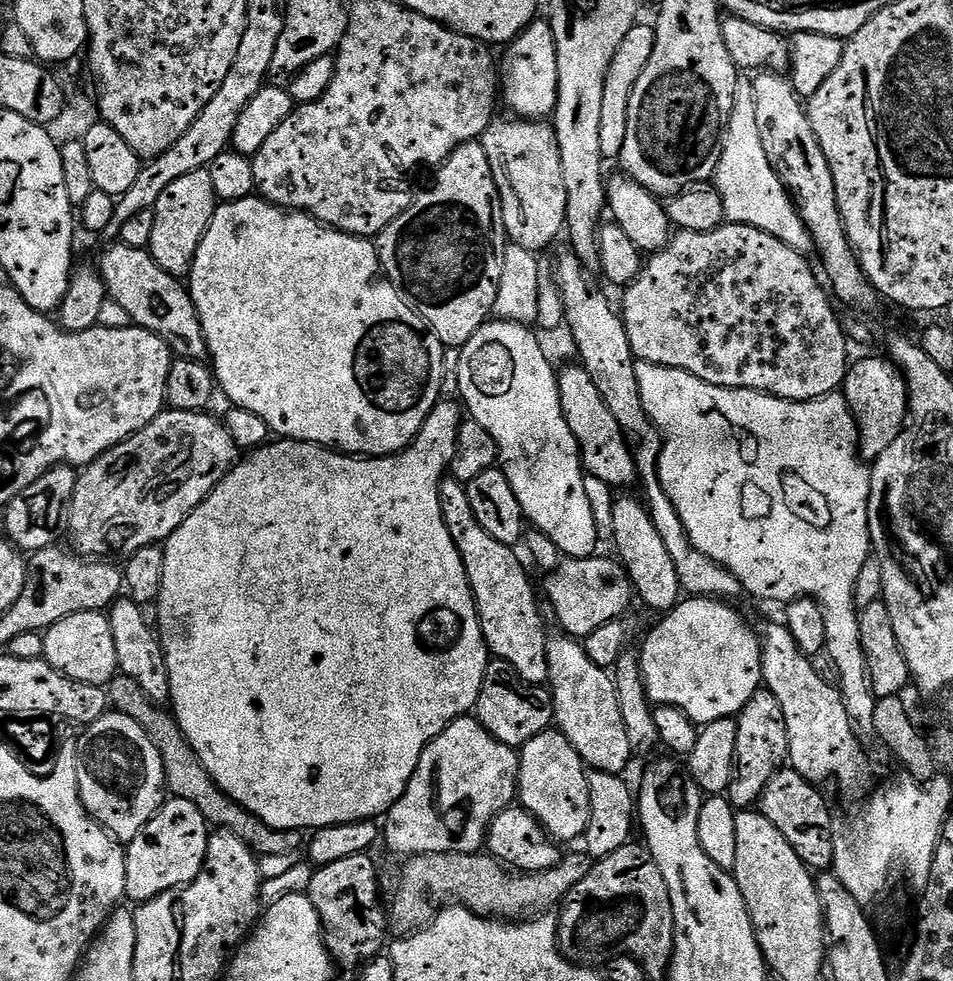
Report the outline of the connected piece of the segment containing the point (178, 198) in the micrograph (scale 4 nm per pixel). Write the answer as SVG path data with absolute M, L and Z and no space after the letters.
M207 168L194 170L194 174L186 174L170 182L166 190L158 198L154 214L154 231L150 233L147 251L152 253L154 262L166 270L166 274L177 278L184 278L192 271L192 263L198 254L198 246L210 226L218 207L214 194L214 185L210 183Z

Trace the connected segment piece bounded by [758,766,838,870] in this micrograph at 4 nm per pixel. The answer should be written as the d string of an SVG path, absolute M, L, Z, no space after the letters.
M785 766L778 774L774 774L774 778L770 780L758 801L758 811L766 818L770 818L774 826L778 826L778 834L782 834L782 838L786 838L790 846L794 846L794 854L802 858L802 862L809 870L831 869L838 839L838 832L832 829L832 812L828 809L828 804L824 801L824 796L820 791L817 785L802 778L802 774L798 774L791 766Z

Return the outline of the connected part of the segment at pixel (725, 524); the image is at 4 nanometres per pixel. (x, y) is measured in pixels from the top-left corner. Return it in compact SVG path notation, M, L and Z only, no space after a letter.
M645 360L636 361L636 377L638 390L642 394L642 406L646 406L646 414L660 430L662 447L660 450L660 481L674 502L674 510L678 510L678 518L682 518L682 526L688 531L688 541L706 558L718 562L723 568L728 568L734 578L738 578L741 589L745 593L757 596L760 600L777 600L780 606L787 606L791 600L800 600L809 596L816 600L826 622L826 656L832 659L836 672L840 675L838 687L844 697L844 704L857 725L871 725L876 695L872 692L872 683L868 680L868 667L862 650L862 642L858 634L858 609L854 598L854 582L858 582L858 574L862 566L873 555L870 526L868 525L868 503L870 502L870 486L872 473L869 465L860 458L860 446L855 431L843 436L844 424L836 420L833 424L808 424L808 415L813 405L802 400L783 400L770 396L766 392L755 392L749 388L723 388L710 382L702 382L702 378L694 378L681 368L667 368L651 364Z

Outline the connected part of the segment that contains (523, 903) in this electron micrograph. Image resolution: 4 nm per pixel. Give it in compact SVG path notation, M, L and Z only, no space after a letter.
M587 851L572 852L565 855L550 870L541 872L508 871L500 861L484 852L443 852L442 854L424 854L409 857L403 864L401 882L396 892L396 899L390 902L389 931L395 939L404 939L431 924L433 918L445 907L460 903L463 907L478 913L484 919L501 919L505 922L520 922L525 918L535 918L549 910L555 909L561 902L567 900L570 890L590 874L593 859Z

